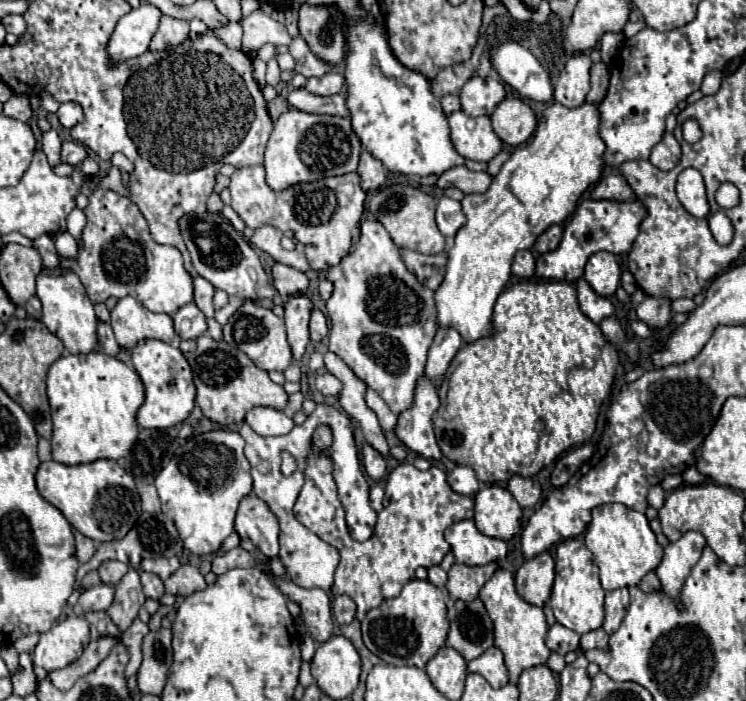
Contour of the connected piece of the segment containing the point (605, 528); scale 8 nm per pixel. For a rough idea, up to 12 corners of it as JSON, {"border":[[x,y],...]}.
{"border":[[592,510],[586,548],[604,590],[632,588],[662,560],[642,512]]}

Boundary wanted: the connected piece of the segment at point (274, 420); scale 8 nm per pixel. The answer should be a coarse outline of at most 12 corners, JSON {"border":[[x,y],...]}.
{"border":[[252,408],[246,424],[260,436],[282,436],[292,418],[274,408]]}

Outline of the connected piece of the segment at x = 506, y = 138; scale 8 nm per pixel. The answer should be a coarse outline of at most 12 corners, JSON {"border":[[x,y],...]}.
{"border":[[504,98],[490,114],[494,134],[524,144],[536,128],[532,108]]}

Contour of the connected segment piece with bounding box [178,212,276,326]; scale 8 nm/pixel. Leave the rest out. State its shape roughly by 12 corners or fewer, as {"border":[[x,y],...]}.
{"border":[[222,214],[178,226],[198,274],[230,296],[220,326],[276,288]]}

